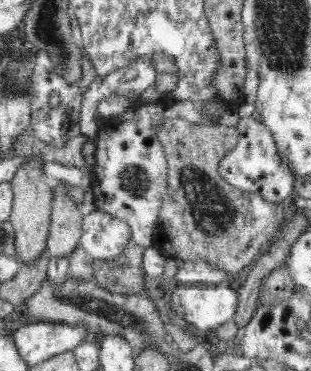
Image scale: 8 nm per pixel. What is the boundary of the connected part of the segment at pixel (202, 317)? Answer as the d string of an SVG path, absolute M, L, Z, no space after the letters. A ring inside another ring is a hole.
M181 284L172 294L174 312L202 331L234 320L239 296L226 284Z

